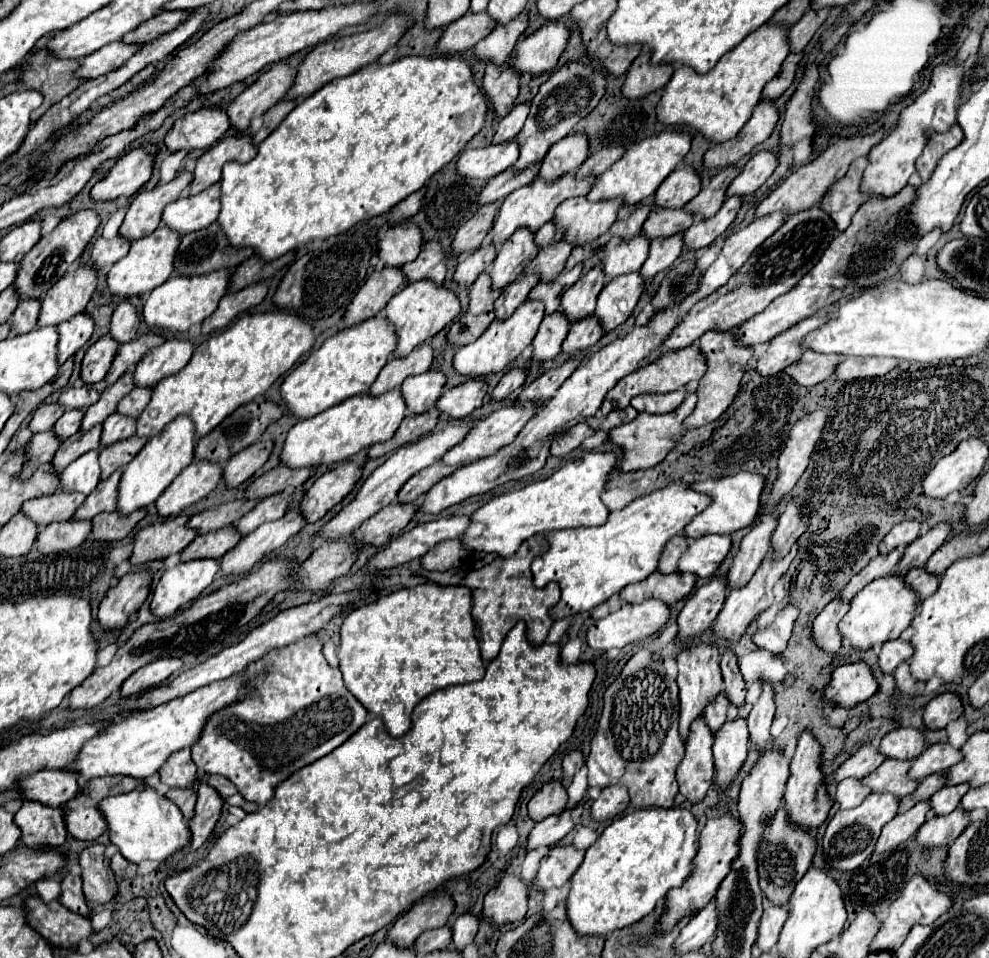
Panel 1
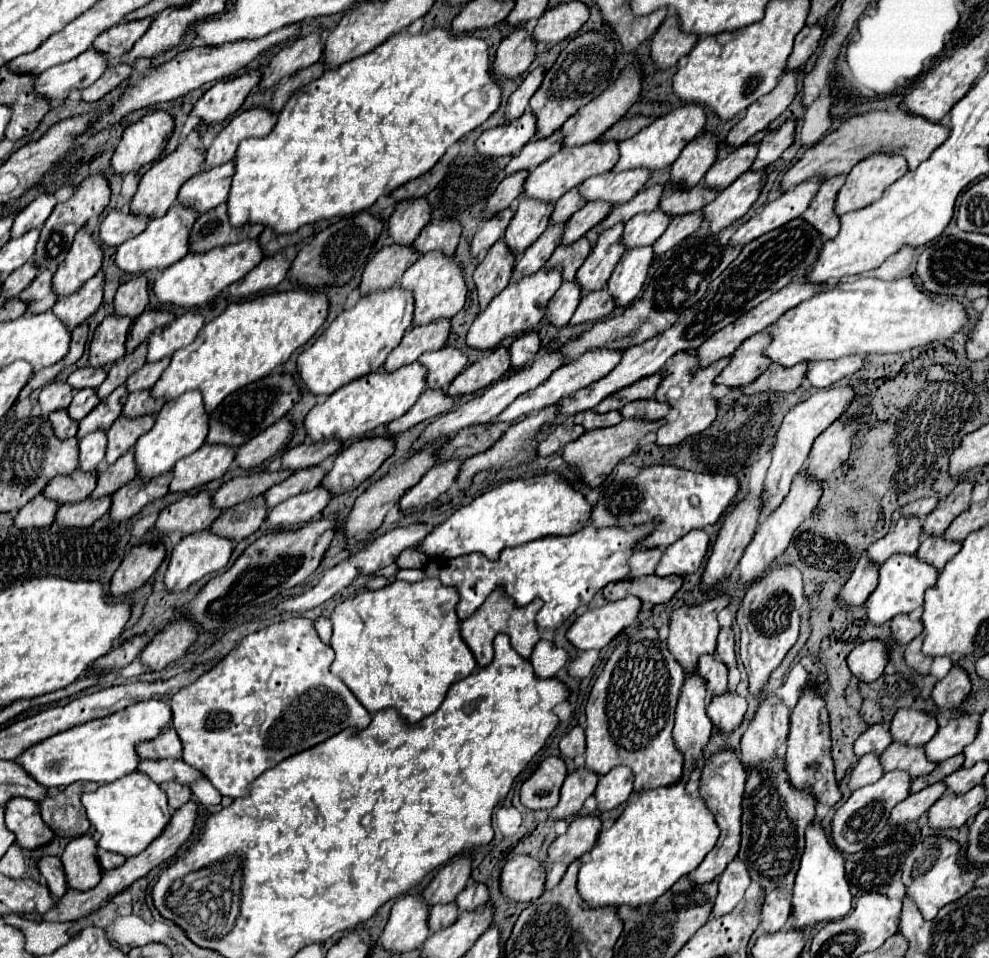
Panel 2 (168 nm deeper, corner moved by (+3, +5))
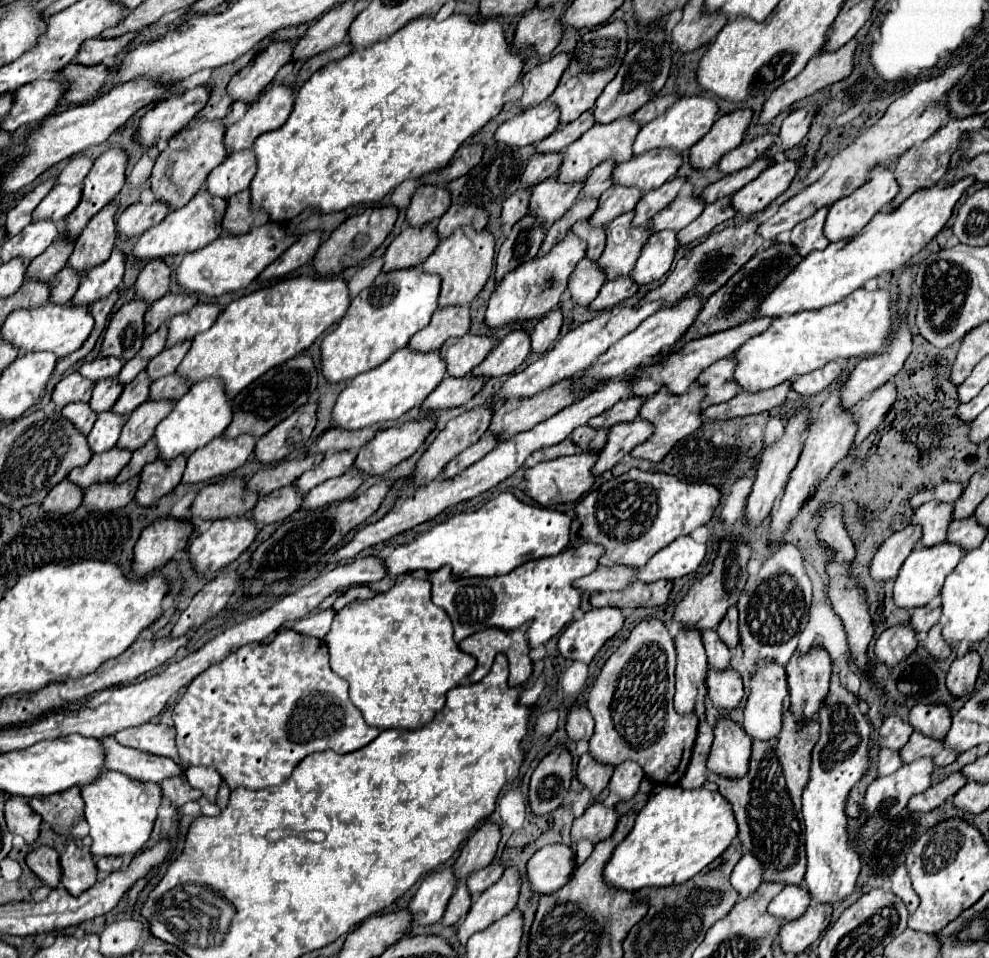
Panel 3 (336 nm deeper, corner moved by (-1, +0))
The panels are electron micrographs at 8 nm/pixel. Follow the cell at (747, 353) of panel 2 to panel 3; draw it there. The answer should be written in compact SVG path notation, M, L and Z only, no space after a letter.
M720 359L712 363L700 377L698 383L706 385L706 403L722 403L732 399L742 387L732 379L736 369L736 359Z

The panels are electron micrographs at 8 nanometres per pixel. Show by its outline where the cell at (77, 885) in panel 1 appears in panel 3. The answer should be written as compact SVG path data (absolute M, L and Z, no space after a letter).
M38 847L34 851L28 853L26 857L26 865L50 887L58 887L60 879L62 879L62 867L60 867L60 857L56 853L56 849L52 847Z

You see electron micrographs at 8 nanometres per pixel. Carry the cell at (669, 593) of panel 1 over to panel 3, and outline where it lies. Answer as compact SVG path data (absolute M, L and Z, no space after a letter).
M632 581L622 591L608 591L596 593L590 597L594 607L660 607L668 601L672 591L670 581L654 581L654 583L640 583Z

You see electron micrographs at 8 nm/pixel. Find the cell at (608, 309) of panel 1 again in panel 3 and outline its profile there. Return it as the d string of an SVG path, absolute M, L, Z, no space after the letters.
M660 231L646 239L640 257L630 273L632 281L638 285L650 285L668 273L674 253L676 253L676 233Z

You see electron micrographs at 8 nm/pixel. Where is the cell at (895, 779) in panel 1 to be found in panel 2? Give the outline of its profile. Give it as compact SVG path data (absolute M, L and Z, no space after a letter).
M892 742L880 754L880 762L882 762L884 772L890 772L890 770L908 770L912 778L926 776L926 774L930 774L936 768L936 764L926 758L924 748L906 746L906 744L898 744L898 742Z

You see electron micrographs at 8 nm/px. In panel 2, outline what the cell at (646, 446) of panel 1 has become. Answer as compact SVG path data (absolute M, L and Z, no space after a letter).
M622 420L620 424L610 426L610 428L590 430L590 432L584 432L578 440L570 442L568 446L564 446L564 450L562 450L560 456L564 458L564 462L566 462L570 468L576 470L576 476L578 476L584 484L596 488L596 486L600 486L600 484L606 480L606 476L612 472L612 468L614 468L620 460L624 460L626 456L630 456L630 454L638 448L638 440L640 440L644 434L648 434L650 430L658 430L662 424L664 424L664 420L658 420L658 422Z

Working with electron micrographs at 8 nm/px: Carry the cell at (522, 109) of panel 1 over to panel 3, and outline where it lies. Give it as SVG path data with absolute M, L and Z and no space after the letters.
M558 53L544 59L538 67L524 75L524 95L520 99L524 109L542 103L556 89L556 83L568 67L568 61L570 57L566 53Z

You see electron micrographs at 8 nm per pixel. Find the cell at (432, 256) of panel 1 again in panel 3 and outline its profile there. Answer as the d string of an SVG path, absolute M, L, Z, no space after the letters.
M450 205L450 209L440 217L436 233L440 239L450 237L458 227L472 225L474 231L482 231L486 227L486 215L484 211L476 211L476 207L460 207L460 205Z

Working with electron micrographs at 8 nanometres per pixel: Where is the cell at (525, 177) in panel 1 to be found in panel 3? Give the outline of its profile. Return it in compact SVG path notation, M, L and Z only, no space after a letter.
M586 111L582 113L576 121L556 129L552 135L548 135L546 139L542 139L538 145L536 145L536 153L544 155L544 153L562 153L570 143L574 143L576 139L582 137L582 133L586 133L590 127L592 127L592 113Z

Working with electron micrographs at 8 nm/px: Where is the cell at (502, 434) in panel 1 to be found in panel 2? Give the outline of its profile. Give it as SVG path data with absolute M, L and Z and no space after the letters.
M606 346L596 348L596 350L592 350L592 352L586 352L586 354L580 356L578 360L574 360L574 362L564 364L562 368L558 368L558 370L556 370L546 382L542 382L538 388L534 388L534 390L522 394L520 398L516 398L496 420L516 420L518 416L536 414L536 412L540 412L542 408L548 408L548 406L558 404L562 398L574 394L576 390L586 388L586 386L590 386L592 382L604 378L604 376L622 360L622 354L624 354L624 348L606 348Z

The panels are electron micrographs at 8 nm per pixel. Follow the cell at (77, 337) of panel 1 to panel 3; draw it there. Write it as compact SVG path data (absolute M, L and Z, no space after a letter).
M114 249L110 259L98 267L94 267L82 281L72 297L72 305L92 305L104 297L108 297L112 291L116 291L122 283L124 275L124 253Z

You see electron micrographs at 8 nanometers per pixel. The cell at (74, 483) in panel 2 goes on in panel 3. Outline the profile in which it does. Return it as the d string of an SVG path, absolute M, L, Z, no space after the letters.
M114 447L104 455L92 455L90 463L84 467L76 467L70 471L68 481L78 485L80 489L88 489L96 483L110 483L122 471L122 467L130 461L132 453Z

